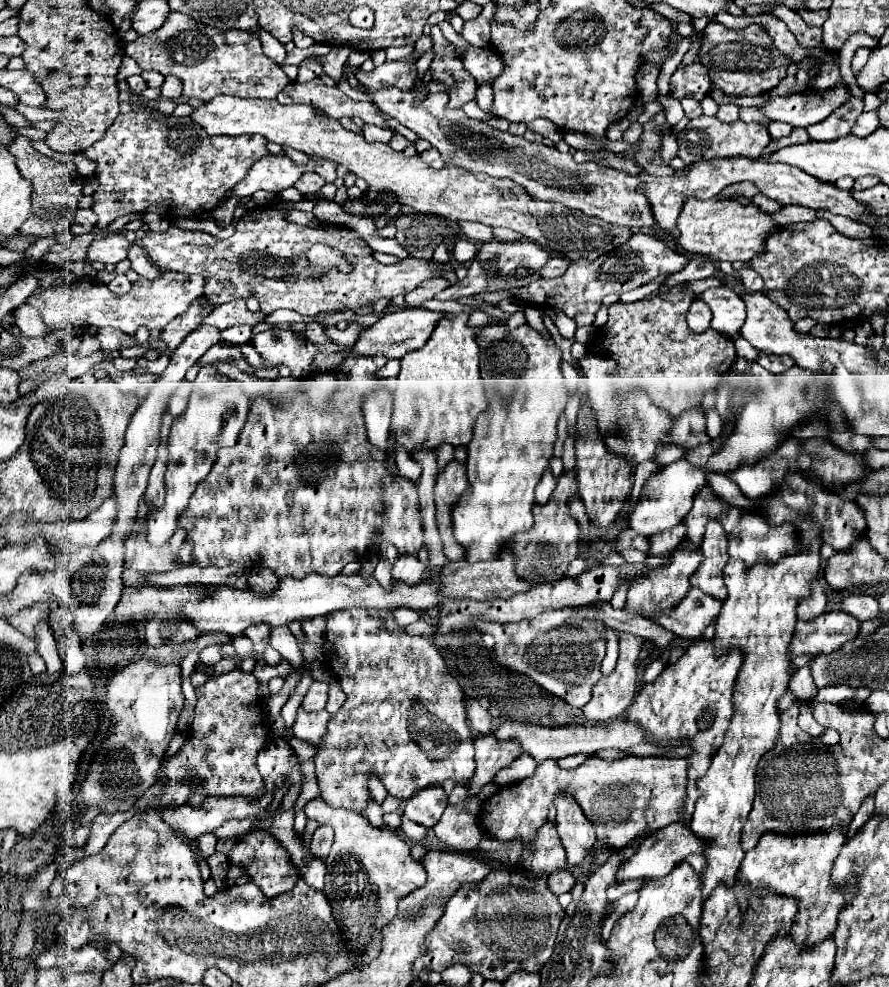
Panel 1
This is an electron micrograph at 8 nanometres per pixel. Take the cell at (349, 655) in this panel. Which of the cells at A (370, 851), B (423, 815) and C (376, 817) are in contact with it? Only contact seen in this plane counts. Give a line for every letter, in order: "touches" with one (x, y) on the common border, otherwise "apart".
A: touches (338, 807)
B: touches (421, 790)
C: touches (366, 805)

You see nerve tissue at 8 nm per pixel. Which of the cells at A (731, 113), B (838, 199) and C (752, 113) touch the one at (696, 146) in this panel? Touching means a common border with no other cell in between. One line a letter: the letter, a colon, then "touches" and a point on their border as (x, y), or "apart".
A: touches (724, 121)
B: touches (728, 157)
C: touches (754, 121)

